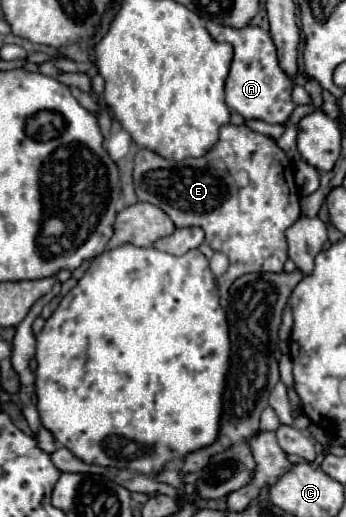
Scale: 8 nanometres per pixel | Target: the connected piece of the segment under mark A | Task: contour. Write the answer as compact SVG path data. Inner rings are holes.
M208 22L208 32L212 34L214 40L230 42L234 46L234 60L232 60L232 68L230 68L230 74L228 74L228 80L226 80L226 104L228 104L228 108L236 110L246 120L264 120L268 124L286 122L286 118L294 110L294 102L290 98L294 86L292 86L292 80L278 66L276 48L274 48L274 42L272 42L270 34L262 28L258 28L258 26L252 26L252 24L248 24L244 28L230 28L230 26L214 24L214 22Z

